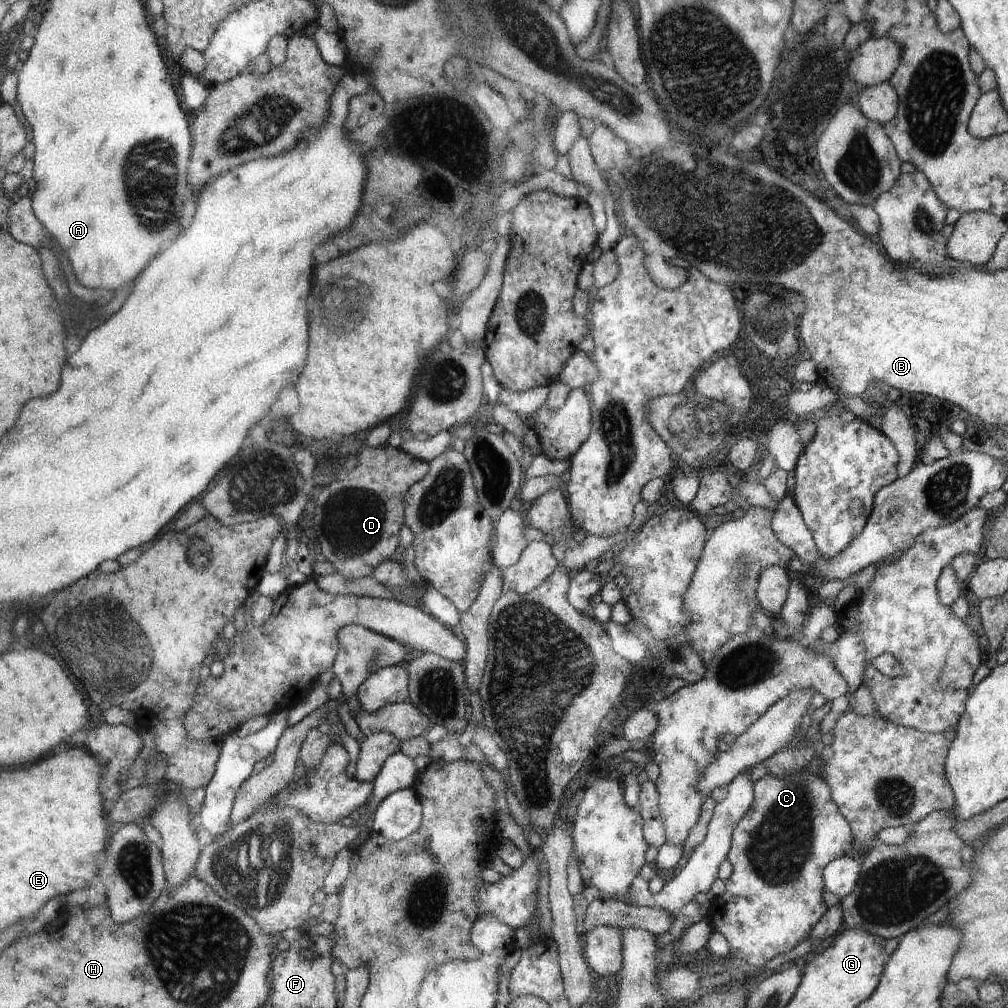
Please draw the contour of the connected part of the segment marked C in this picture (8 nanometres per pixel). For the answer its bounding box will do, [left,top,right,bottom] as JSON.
[707,764,853,970]

